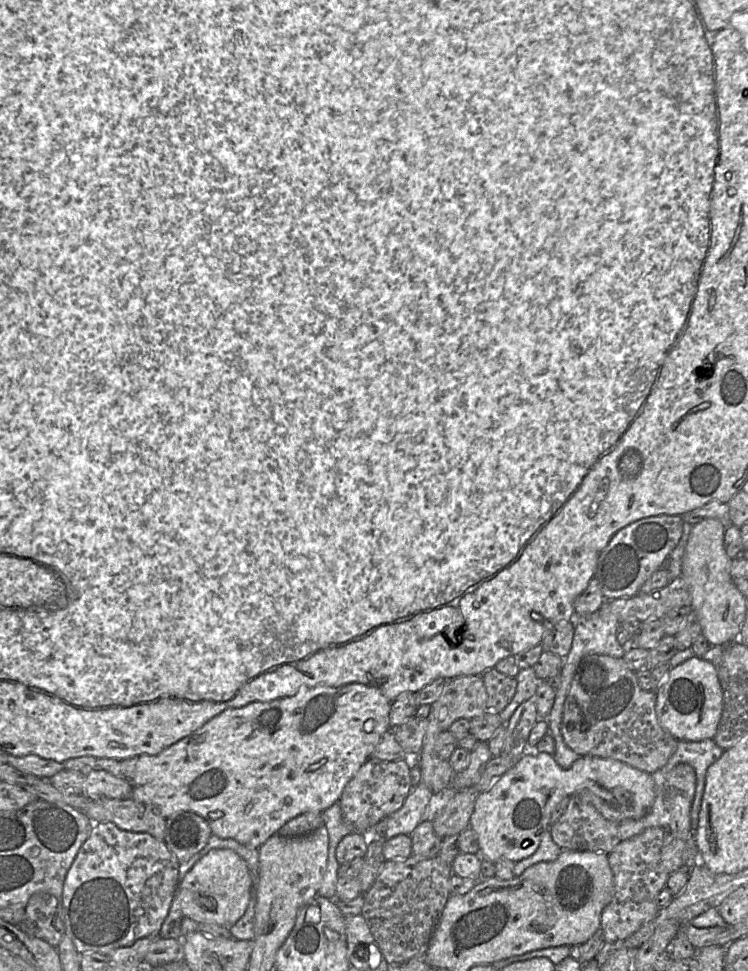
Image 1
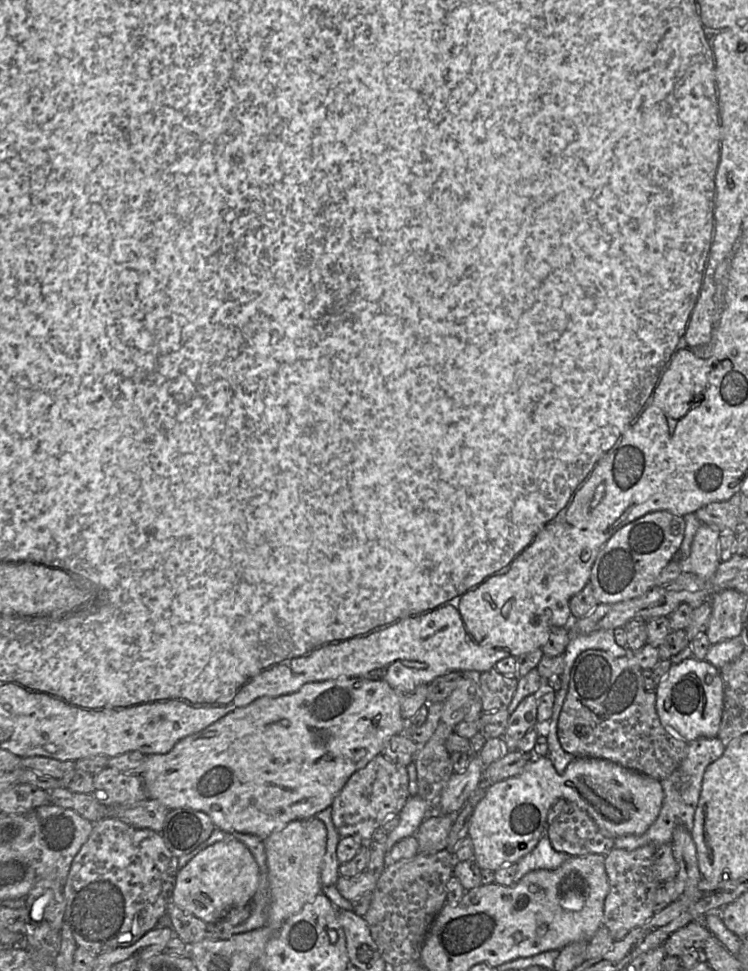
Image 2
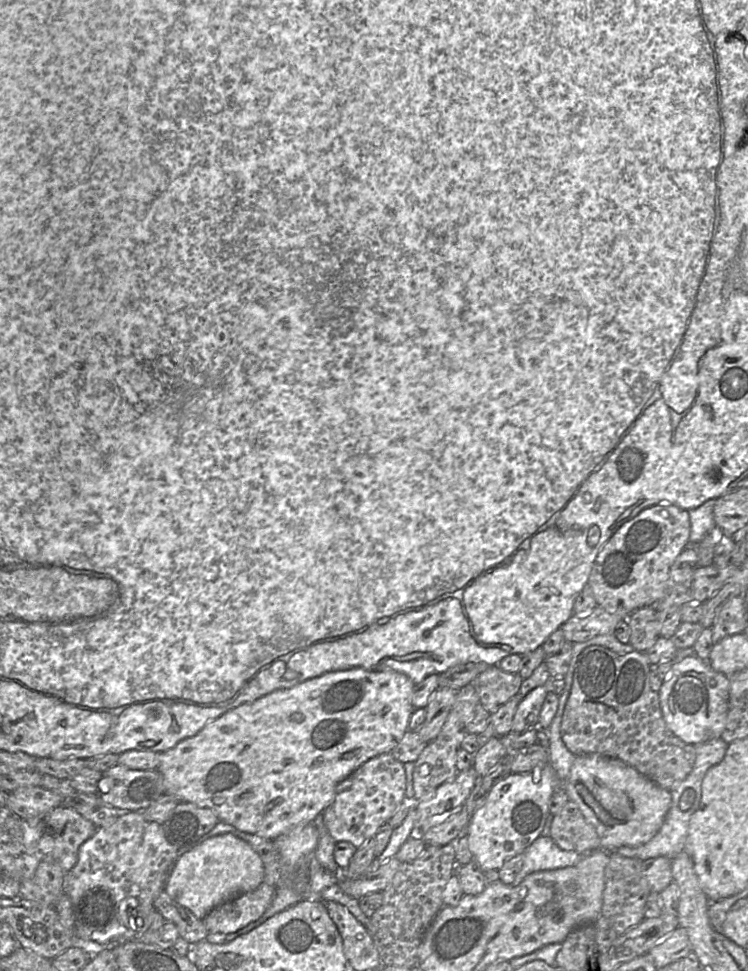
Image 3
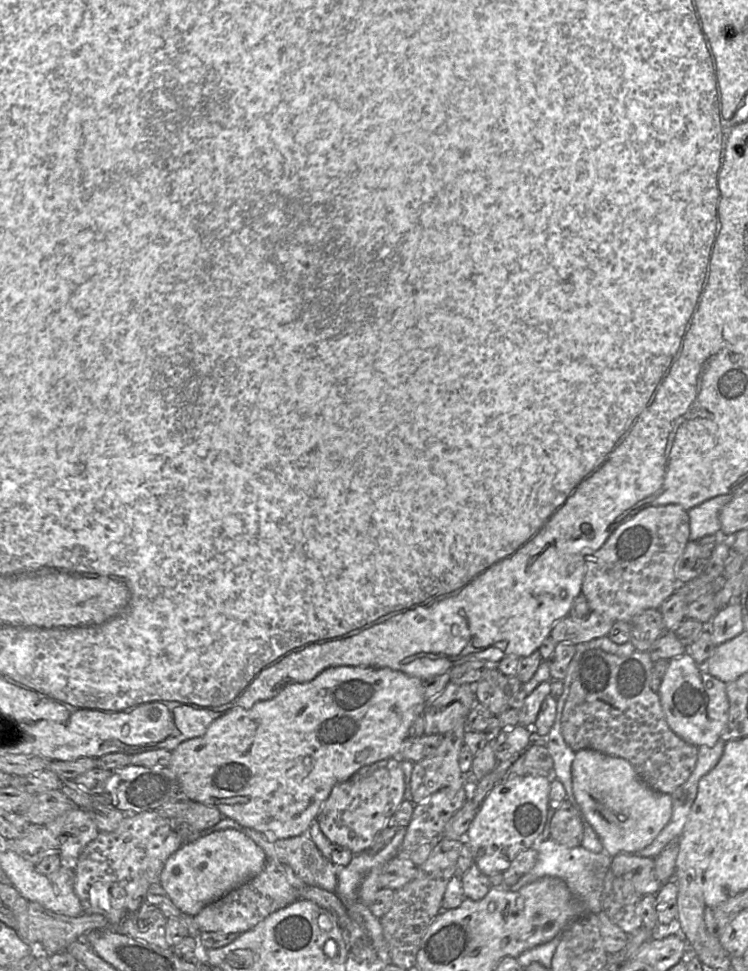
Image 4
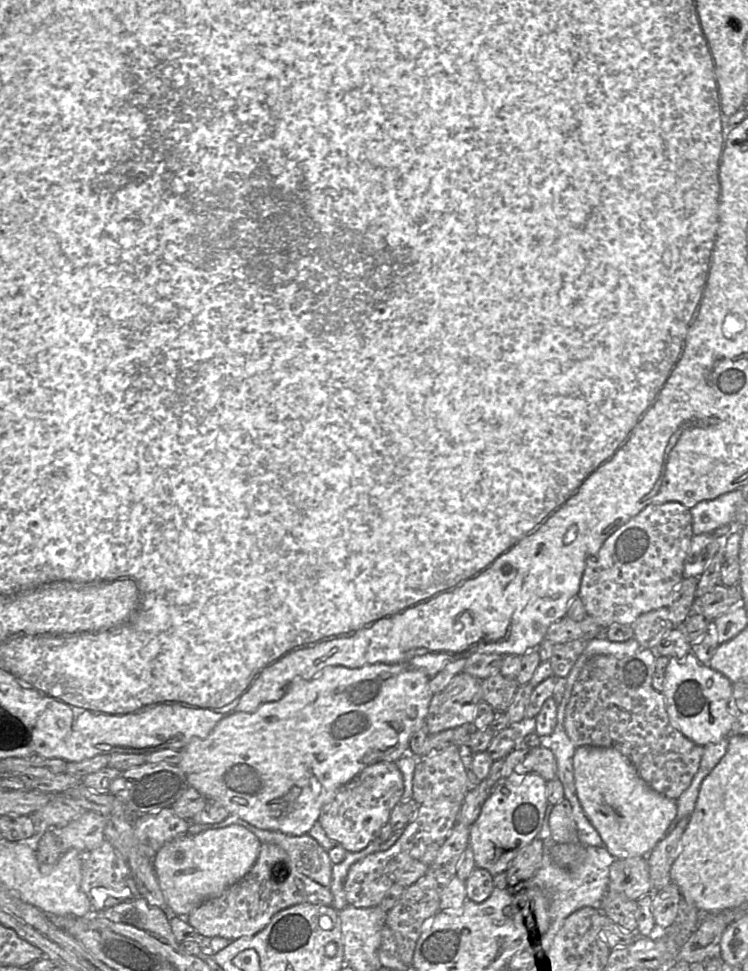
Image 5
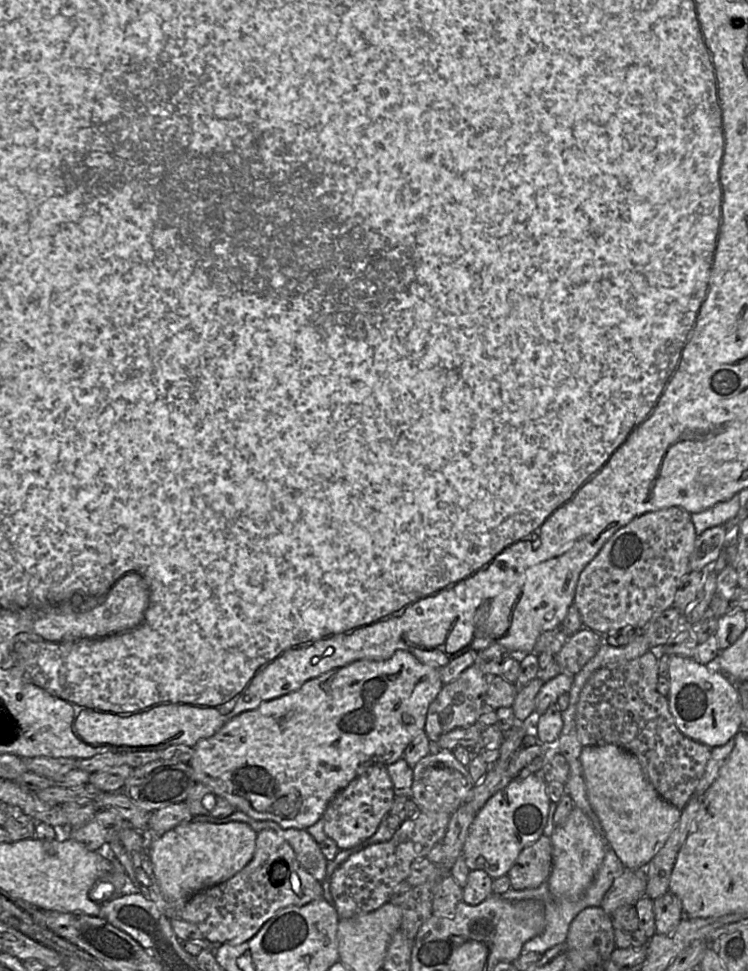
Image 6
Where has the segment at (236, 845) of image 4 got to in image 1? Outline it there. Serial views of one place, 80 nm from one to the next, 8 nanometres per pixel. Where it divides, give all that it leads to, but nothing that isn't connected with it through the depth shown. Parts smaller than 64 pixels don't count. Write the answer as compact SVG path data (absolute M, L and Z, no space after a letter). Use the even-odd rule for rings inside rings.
M213 849L187 872L176 890L184 917L199 923L233 926L245 913L251 894L251 873L246 862L231 849Z

